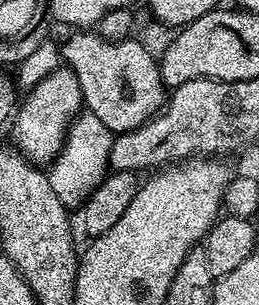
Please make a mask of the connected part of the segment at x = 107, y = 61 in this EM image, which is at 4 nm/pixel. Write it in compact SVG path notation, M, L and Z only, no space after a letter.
M78 29L66 39L66 44L62 47L62 55L66 58L64 61L65 66L70 69L72 73L76 75L77 81L80 83L80 93L82 94L82 102L84 104L85 110L96 116L100 122L104 125L108 125L108 129L114 132L115 135L123 135L126 131L135 131L140 125L144 125L148 120L153 119L159 111L162 110L167 98L168 98L168 88L165 83L162 82L162 74L158 69L158 59L145 47L142 43L137 43L137 38L131 37L125 39L124 41L108 41L104 37L100 37L93 30L90 29Z

